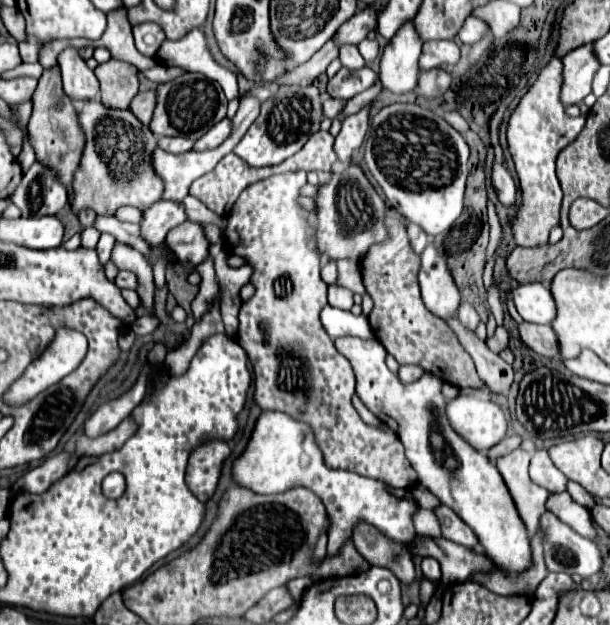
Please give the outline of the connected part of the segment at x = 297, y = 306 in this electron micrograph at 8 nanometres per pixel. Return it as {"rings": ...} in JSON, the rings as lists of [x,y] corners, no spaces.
{"rings":[[[286,172],[264,178],[254,186],[248,186],[238,202],[232,206],[226,222],[226,248],[230,254],[240,256],[252,266],[250,284],[256,288],[254,296],[240,306],[238,312],[238,344],[248,352],[254,372],[254,402],[262,410],[276,410],[292,414],[296,420],[310,424],[314,430],[314,442],[322,450],[324,462],[334,470],[348,470],[360,476],[368,476],[386,482],[392,488],[408,488],[416,484],[416,472],[404,456],[404,446],[398,436],[368,426],[352,404],[354,396],[354,372],[350,362],[338,354],[334,342],[326,334],[320,322],[320,310],[326,306],[326,284],[320,278],[320,254],[308,246],[310,222],[304,218],[296,198],[306,184],[306,172]]]}

